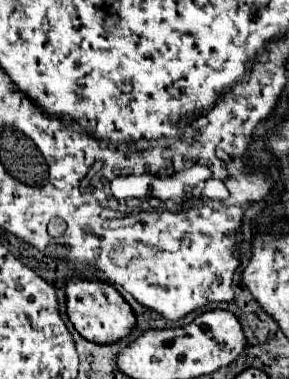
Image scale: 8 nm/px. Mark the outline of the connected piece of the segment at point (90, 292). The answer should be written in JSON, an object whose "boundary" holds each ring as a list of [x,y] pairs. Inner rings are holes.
{"boundary":[[[97,279],[67,281],[67,315],[77,333],[95,345],[113,345],[137,327],[135,313],[129,303],[119,295],[119,291],[109,283]]]}

